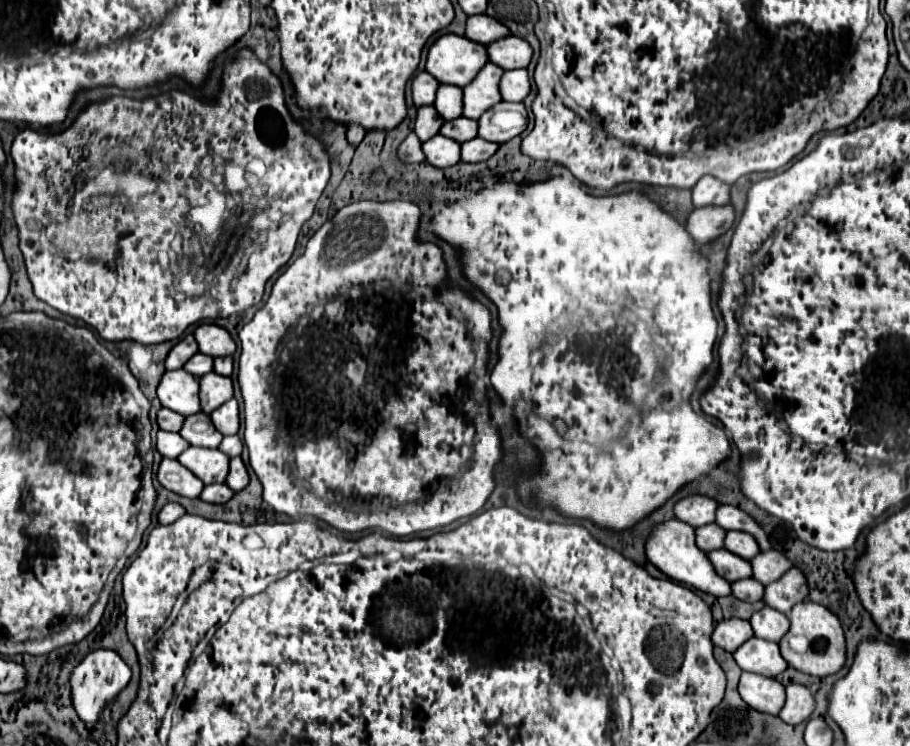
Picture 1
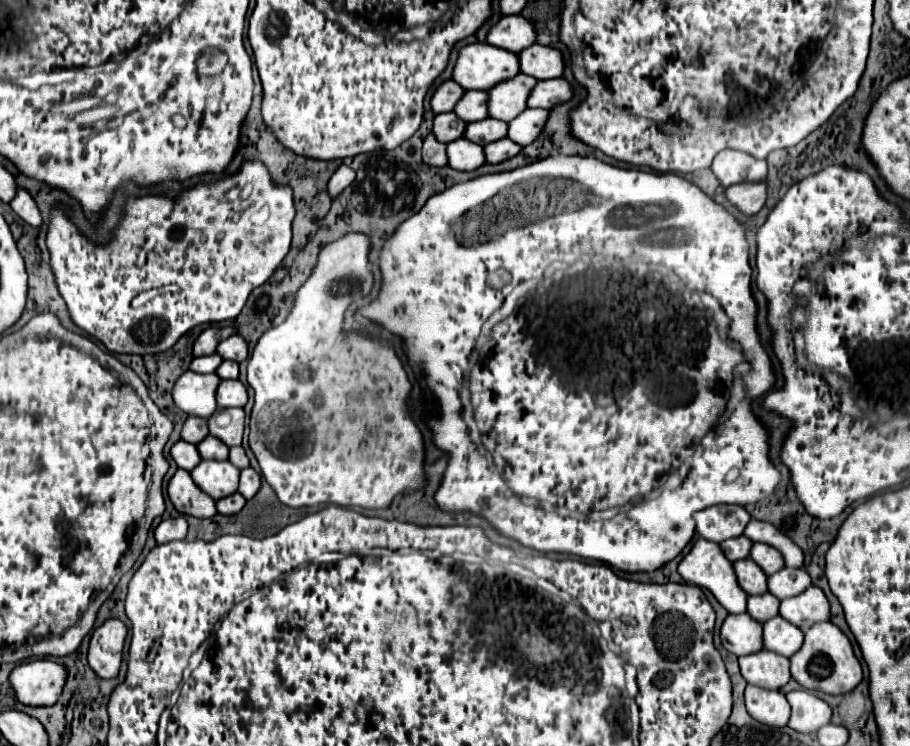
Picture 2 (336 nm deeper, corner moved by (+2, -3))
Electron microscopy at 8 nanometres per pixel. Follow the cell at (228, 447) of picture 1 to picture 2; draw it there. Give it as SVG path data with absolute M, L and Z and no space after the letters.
M234 446L234 448L230 448L230 458L228 458L236 468L248 468L250 466L250 462L248 462L248 456L246 456L246 452L244 452L244 448L242 446Z

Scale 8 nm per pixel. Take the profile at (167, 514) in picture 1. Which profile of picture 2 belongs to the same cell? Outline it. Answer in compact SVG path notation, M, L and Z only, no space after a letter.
M178 516L172 520L160 522L160 526L154 530L154 536L156 536L158 544L168 544L172 540L184 540L186 530L188 530L188 524L186 524L184 516Z

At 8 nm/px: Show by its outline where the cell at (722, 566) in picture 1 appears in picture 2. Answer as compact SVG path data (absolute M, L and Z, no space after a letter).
M750 558L738 560L738 562L734 562L734 570L738 576L738 584L744 588L746 594L754 596L754 594L768 592L768 586L766 586L768 576L754 560L750 560Z

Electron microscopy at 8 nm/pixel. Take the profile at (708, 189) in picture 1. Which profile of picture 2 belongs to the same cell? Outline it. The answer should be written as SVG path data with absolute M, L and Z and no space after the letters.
M726 148L714 158L712 170L722 186L728 188L738 182L762 182L768 174L768 164L766 160L758 160L746 152Z

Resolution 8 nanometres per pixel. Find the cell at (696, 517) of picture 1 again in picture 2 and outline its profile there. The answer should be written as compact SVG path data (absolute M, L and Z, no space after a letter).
M720 504L696 512L694 520L696 520L696 530L702 538L710 542L724 542L728 538L742 536L752 516L742 506Z

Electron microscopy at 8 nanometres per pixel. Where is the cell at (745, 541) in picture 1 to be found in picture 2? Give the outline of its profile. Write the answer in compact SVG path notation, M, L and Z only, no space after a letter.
M754 544L752 552L750 552L750 558L752 558L768 576L772 576L772 574L776 574L778 570L784 568L784 558L782 558L782 554L780 554L776 548L766 546L766 544Z

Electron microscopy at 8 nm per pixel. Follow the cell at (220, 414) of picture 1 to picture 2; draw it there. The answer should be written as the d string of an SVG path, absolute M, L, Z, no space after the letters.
M220 408L210 420L210 434L220 438L226 446L240 446L244 432L244 410L242 408Z

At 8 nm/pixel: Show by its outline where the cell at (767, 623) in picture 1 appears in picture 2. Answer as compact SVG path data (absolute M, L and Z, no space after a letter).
M776 616L764 624L764 648L780 656L790 658L800 650L804 634L798 626L790 624L782 616Z

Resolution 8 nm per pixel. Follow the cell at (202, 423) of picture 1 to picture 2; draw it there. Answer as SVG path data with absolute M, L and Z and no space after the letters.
M206 436L206 440L198 444L198 452L204 460L228 460L228 446L214 436Z

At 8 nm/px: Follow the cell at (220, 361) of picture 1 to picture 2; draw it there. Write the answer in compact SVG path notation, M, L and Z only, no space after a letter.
M224 360L220 366L218 366L218 370L216 370L216 374L220 376L220 378L238 378L238 364L236 362L230 362L230 360Z

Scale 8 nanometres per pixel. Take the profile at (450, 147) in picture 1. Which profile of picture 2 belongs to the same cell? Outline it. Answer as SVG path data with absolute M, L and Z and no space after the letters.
M458 138L448 144L448 166L454 170L476 170L486 162L484 148L470 142L468 138Z

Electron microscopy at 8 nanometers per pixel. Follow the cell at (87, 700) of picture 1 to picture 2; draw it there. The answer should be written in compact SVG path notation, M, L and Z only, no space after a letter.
M108 618L100 628L94 630L88 662L100 678L114 678L118 674L126 636L128 626L118 618Z

